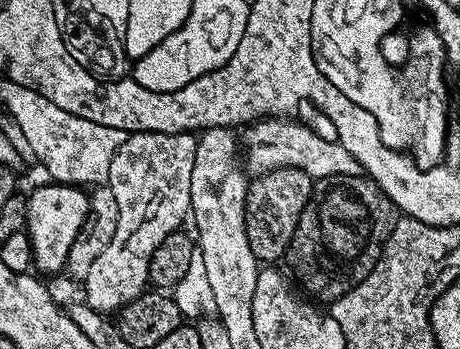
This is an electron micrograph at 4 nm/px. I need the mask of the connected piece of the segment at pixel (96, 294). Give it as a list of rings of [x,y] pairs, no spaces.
[[[129,133],[125,136],[122,147],[114,155],[110,163],[110,175],[107,188],[114,191],[114,199],[118,199],[118,231],[114,231],[114,239],[110,239],[110,247],[94,259],[90,266],[90,275],[82,278],[86,304],[91,309],[105,315],[119,314],[131,301],[138,299],[148,285],[148,268],[150,255],[158,251],[158,243],[166,239],[166,235],[177,232],[180,225],[190,217],[190,171],[194,171],[194,151],[197,138],[192,133]]]

